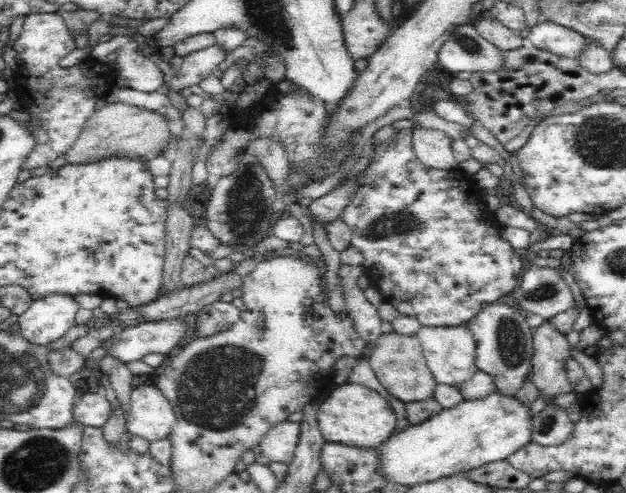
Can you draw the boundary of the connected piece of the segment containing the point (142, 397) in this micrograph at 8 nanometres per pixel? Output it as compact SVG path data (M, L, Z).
M141 385L132 389L131 401L127 432L150 443L168 437L177 419L168 399L158 387Z

